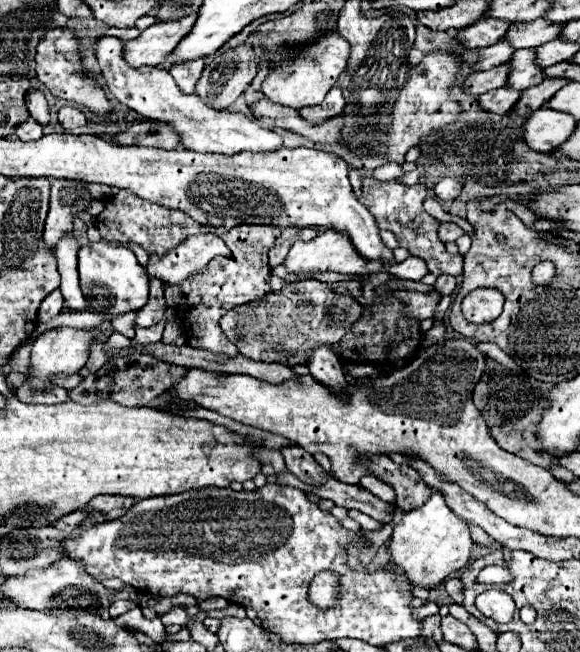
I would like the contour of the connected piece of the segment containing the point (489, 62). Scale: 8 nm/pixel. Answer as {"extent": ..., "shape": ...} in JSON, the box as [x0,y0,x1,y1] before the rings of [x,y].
{"extent":[473,42,515,70],"shape":[[[497,42],[493,46],[487,46],[487,48],[481,48],[479,50],[479,60],[477,64],[473,66],[473,70],[489,70],[493,66],[499,66],[499,64],[505,64],[511,54],[515,50],[507,44],[507,42]]]}

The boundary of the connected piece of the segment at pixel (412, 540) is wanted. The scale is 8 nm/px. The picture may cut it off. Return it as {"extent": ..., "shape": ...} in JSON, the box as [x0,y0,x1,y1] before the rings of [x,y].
{"extent":[389,492,473,590],"shape":[[[433,492],[431,498],[421,508],[405,512],[403,520],[393,526],[389,542],[389,552],[391,552],[389,564],[393,568],[399,566],[411,586],[421,586],[431,590],[441,582],[445,582],[451,572],[457,572],[467,566],[471,558],[471,548],[473,540],[467,524],[461,518],[457,518],[449,510],[449,506],[445,506],[441,494]]]}

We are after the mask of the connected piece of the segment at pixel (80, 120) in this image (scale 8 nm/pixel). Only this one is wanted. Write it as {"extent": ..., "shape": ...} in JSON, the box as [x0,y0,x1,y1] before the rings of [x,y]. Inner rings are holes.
{"extent":[59,106,87,130],"shape":[[[63,106],[61,110],[59,110],[59,124],[65,128],[65,130],[69,130],[69,128],[77,128],[77,126],[85,126],[87,124],[87,118],[85,118],[85,114],[81,112],[81,110],[77,110],[77,108],[73,108],[73,106]]]}

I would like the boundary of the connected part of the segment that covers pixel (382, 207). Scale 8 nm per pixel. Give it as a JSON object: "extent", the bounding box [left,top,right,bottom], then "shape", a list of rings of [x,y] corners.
{"extent":[359,178,463,276],"shape":[[[373,178],[363,180],[363,194],[359,202],[367,206],[367,210],[373,214],[377,226],[381,230],[389,230],[397,236],[397,242],[401,248],[409,250],[411,256],[421,258],[427,264],[427,270],[435,276],[449,274],[449,276],[459,276],[463,272],[463,256],[461,254],[449,254],[445,250],[445,244],[437,238],[437,226],[439,222],[429,216],[423,210],[423,200],[427,196],[427,188],[423,184],[417,186],[403,186],[395,180],[391,182],[379,182]]]}

